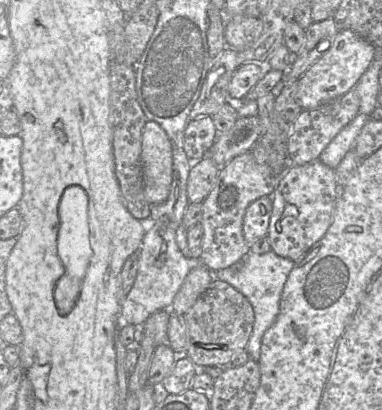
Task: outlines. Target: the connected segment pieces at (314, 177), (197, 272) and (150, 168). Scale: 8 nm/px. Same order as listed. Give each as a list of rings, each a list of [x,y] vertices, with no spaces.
[[[319,158],[304,165],[289,165],[284,174],[278,179],[278,184],[272,194],[272,214],[268,227],[268,239],[271,250],[280,257],[298,261],[311,247],[327,232],[338,201],[338,185],[335,169],[323,164]]]
[[[205,265],[192,269],[176,294],[170,309],[163,310],[184,315],[216,279],[214,273]]]
[[[152,120],[146,121],[142,131],[141,163],[147,201],[164,202],[172,181],[172,145],[165,130]]]

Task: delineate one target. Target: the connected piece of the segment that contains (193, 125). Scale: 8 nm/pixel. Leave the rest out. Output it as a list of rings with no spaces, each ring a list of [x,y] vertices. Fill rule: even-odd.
[[[209,115],[191,119],[184,130],[183,148],[189,159],[201,159],[212,146],[217,130]]]

